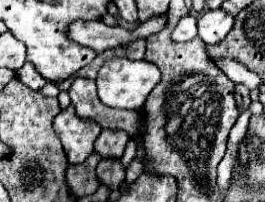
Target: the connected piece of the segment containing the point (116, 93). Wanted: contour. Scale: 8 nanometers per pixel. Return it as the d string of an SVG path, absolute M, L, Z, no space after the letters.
M111 58L97 74L99 100L109 108L139 110L153 86L159 82L159 68L147 60Z

